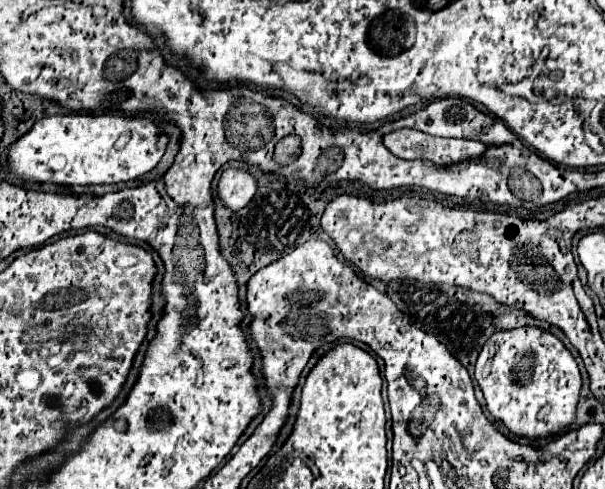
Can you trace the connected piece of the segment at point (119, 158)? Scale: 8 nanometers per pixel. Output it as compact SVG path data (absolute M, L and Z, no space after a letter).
M51 115L9 147L11 171L25 181L57 185L103 185L137 179L163 157L169 137L147 117L125 115Z

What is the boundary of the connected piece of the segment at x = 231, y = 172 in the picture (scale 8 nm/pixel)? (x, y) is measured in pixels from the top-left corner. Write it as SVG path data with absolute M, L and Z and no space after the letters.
M225 169L219 179L219 197L231 211L243 209L257 191L257 179L243 169Z

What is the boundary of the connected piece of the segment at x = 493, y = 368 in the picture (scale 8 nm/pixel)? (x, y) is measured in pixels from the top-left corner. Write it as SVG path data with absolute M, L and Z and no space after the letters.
M523 325L517 329L501 329L493 333L477 357L475 379L487 399L487 409L491 411L491 415L495 419L501 419L503 425L517 435L529 439L555 435L575 419L579 391L581 391L579 367L571 351L561 343L561 339L557 339L549 331L539 329L537 325Z

